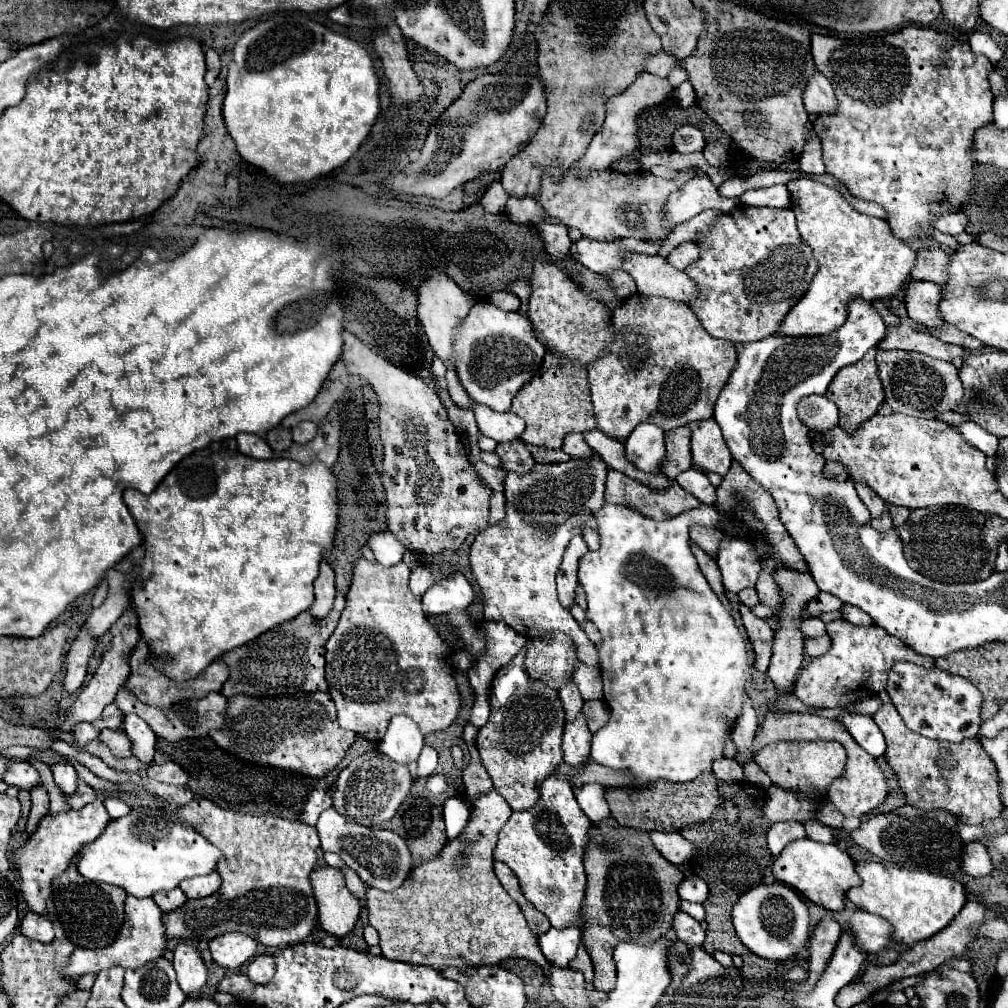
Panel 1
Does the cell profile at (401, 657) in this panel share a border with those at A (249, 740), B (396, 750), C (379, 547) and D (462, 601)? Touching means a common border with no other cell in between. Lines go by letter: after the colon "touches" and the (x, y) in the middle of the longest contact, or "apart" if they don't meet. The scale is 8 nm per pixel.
A: touches (336, 715)
B: touches (408, 716)
C: touches (388, 566)
D: touches (422, 608)

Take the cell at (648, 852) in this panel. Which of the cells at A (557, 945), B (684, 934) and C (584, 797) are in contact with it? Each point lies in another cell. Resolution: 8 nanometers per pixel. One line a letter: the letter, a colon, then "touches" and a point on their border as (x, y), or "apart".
A: touches (580, 936)
B: touches (672, 919)
C: touches (600, 820)

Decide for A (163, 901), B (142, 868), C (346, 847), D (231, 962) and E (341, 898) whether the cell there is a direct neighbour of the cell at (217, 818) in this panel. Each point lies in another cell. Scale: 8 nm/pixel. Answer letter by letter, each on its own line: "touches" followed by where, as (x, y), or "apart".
A: touches (176, 908)
B: touches (204, 838)
C: touches (318, 836)
D: touches (235, 931)
E: touches (313, 893)

